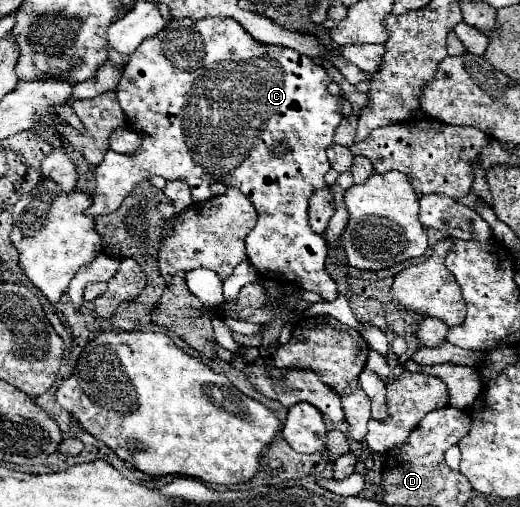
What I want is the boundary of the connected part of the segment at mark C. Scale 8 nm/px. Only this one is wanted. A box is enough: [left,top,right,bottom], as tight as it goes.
[88,18,344,302]

